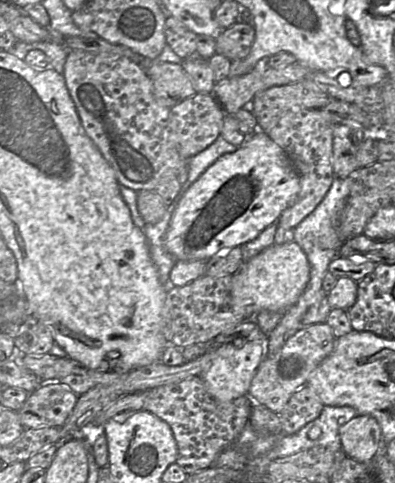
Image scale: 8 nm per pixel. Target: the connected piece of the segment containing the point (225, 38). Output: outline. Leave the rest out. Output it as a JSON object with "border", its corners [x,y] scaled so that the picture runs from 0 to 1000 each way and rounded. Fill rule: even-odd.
{"border":[[[595,48],[565,60],[547,77],[547,110],[577,120],[585,128],[623,120],[646,83],[643,56],[630,50]]]}

